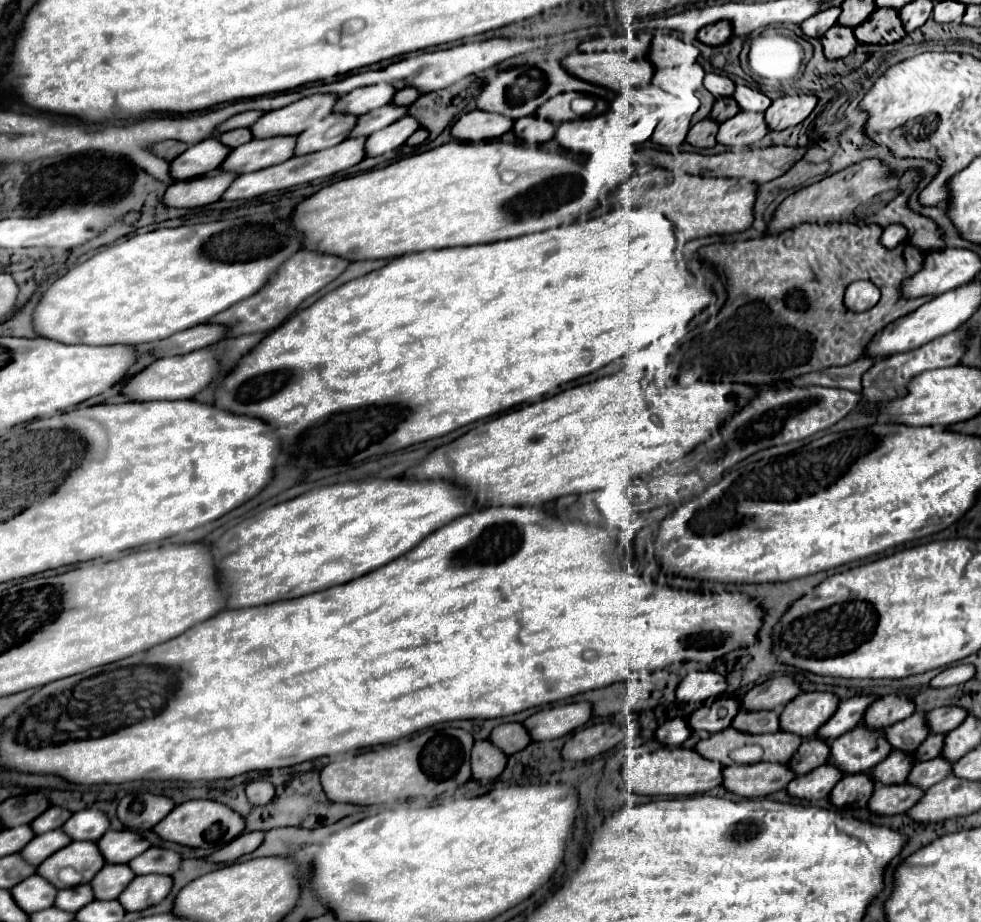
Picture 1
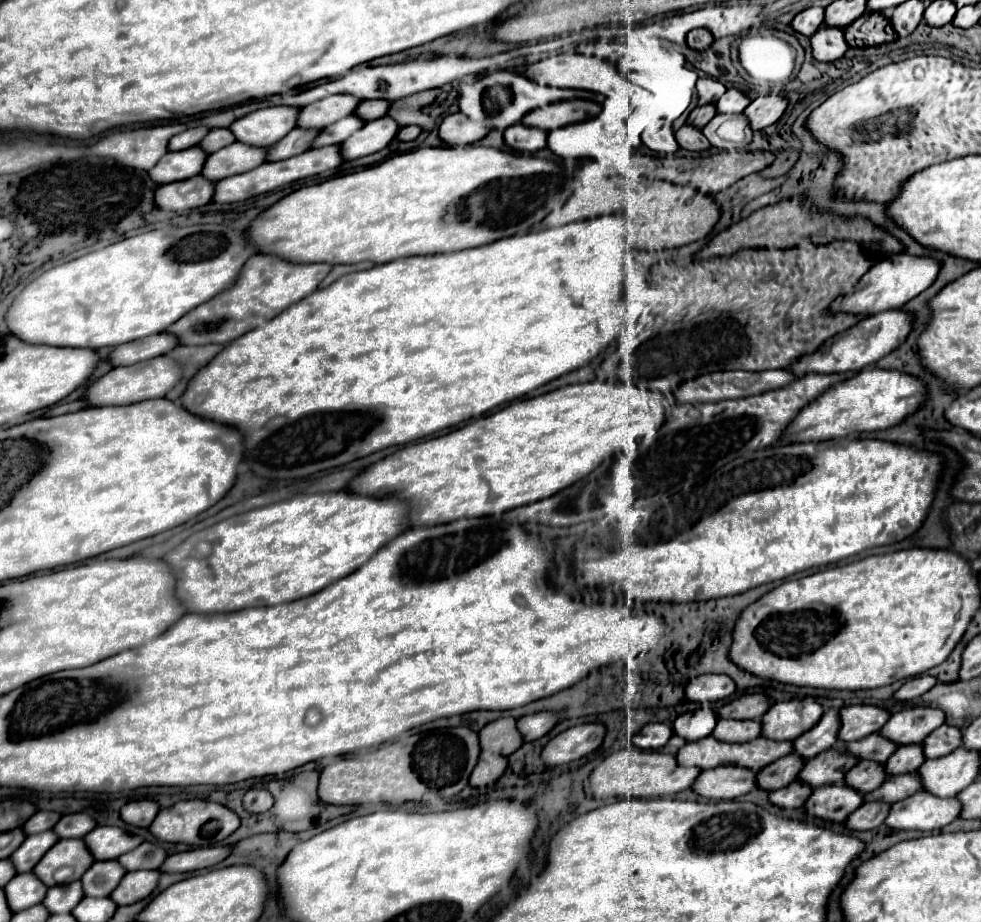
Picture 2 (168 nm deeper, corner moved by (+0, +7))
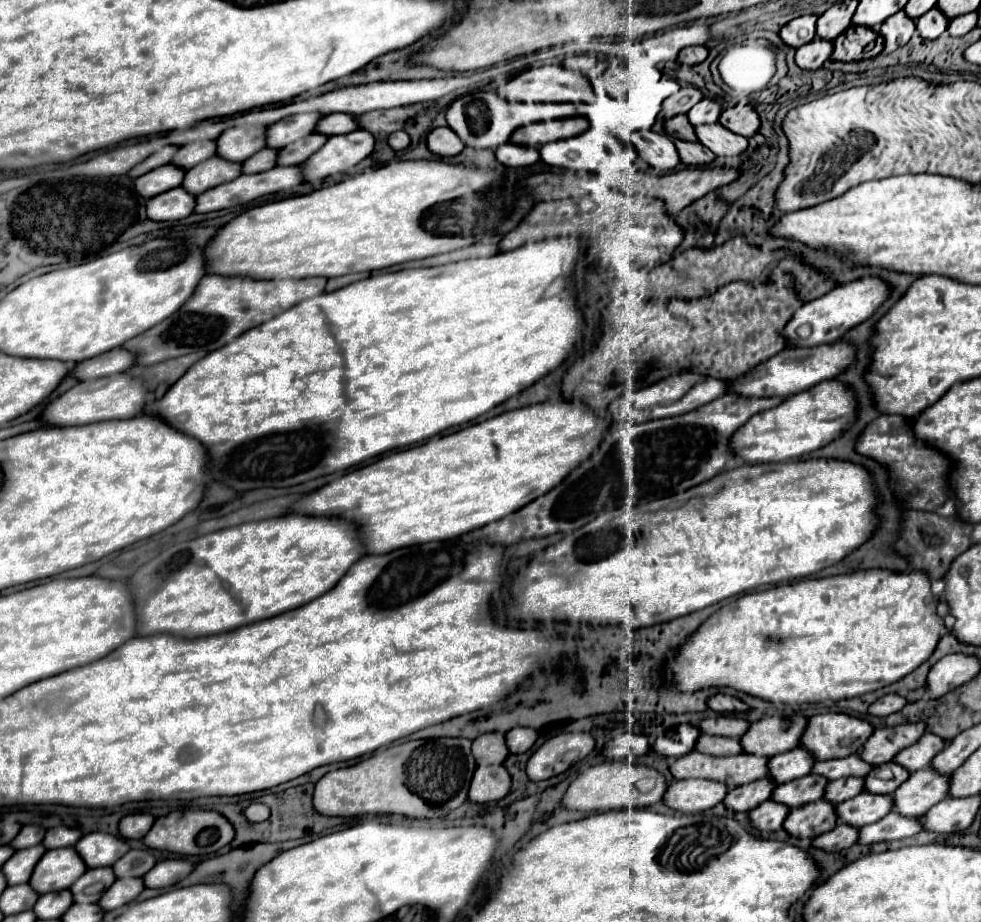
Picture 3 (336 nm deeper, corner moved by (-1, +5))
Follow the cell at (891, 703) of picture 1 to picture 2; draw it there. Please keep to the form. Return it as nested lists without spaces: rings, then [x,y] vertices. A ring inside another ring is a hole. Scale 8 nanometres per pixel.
[[[848,705],[840,709],[838,719],[840,719],[838,739],[848,743],[864,739],[866,735],[882,729],[882,725],[890,719],[890,713],[874,705]]]

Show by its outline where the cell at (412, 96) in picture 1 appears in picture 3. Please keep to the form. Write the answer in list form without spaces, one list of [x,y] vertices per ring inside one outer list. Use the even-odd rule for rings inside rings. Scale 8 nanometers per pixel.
[[[349,113],[325,115],[317,125],[317,131],[325,133],[325,135],[341,135],[341,133],[349,133],[349,131],[355,131],[355,129],[359,129],[357,117],[353,117]]]

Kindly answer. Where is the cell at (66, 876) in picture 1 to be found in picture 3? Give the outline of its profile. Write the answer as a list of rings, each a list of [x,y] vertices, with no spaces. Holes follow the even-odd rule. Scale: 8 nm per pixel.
[[[73,847],[51,849],[37,863],[29,885],[39,895],[49,891],[63,891],[69,889],[85,871],[87,865],[81,861],[79,853]]]

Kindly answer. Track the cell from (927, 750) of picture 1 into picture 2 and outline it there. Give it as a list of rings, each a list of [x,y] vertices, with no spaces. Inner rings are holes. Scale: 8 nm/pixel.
[[[904,745],[898,747],[894,751],[894,755],[890,755],[890,759],[886,761],[886,775],[904,775],[910,771],[916,771],[920,765],[924,763],[924,753],[920,745]]]

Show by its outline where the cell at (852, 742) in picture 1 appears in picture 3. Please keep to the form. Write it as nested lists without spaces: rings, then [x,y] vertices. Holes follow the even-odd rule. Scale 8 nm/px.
[[[809,773],[805,777],[799,777],[799,779],[777,785],[771,799],[783,801],[785,805],[789,805],[793,809],[793,807],[807,805],[811,801],[823,799],[825,785],[827,785],[827,781],[821,781],[821,777],[815,775],[815,773]]]

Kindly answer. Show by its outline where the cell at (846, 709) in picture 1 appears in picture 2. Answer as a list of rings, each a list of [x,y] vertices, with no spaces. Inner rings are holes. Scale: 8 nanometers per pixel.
[[[830,709],[828,713],[822,715],[818,725],[814,725],[810,731],[806,731],[794,741],[794,753],[804,761],[812,759],[822,751],[836,747],[838,743],[836,735],[838,735],[838,709]]]

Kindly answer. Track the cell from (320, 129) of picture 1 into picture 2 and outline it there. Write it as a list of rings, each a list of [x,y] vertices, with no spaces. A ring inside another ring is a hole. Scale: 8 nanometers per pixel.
[[[294,129],[290,131],[286,137],[282,137],[282,141],[278,141],[272,149],[270,149],[270,159],[266,161],[282,161],[294,155],[300,155],[302,151],[308,151],[312,141],[316,139],[318,131],[316,129]]]

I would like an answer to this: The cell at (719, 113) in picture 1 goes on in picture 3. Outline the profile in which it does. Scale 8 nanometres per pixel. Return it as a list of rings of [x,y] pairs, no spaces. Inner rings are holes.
[[[677,115],[677,117],[673,117],[673,119],[667,119],[667,121],[665,121],[665,131],[667,131],[669,137],[675,137],[675,139],[697,141],[695,131],[693,131],[693,125],[691,125],[691,121],[687,119],[687,115]]]

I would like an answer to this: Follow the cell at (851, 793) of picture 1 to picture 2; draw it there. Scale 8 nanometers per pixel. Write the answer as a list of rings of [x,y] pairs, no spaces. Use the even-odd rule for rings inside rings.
[[[834,785],[814,789],[810,799],[804,803],[804,809],[810,817],[842,823],[854,809],[858,809],[858,805],[862,805],[862,797],[854,789]]]

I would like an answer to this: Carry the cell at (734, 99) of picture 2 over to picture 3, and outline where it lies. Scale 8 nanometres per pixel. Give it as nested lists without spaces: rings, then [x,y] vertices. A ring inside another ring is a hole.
[[[707,97],[707,99],[699,101],[699,105],[695,105],[687,113],[687,117],[689,117],[689,121],[693,125],[701,125],[701,123],[717,123],[719,117],[721,117],[721,113],[723,113],[723,105],[717,99]]]

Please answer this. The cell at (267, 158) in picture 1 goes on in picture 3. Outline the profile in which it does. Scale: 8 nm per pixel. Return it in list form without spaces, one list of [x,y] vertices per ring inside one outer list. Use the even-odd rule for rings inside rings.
[[[219,155],[207,159],[207,161],[201,161],[199,165],[195,165],[193,169],[189,169],[185,173],[185,179],[183,179],[183,187],[185,189],[191,189],[191,193],[199,195],[211,187],[217,187],[221,183],[227,183],[227,181],[233,181],[237,179],[243,171],[241,171],[241,163],[235,163],[235,161],[227,161]]]

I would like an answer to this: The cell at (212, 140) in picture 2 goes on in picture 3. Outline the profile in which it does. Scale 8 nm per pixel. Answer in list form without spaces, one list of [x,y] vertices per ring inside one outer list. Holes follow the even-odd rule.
[[[195,141],[189,145],[183,145],[179,153],[171,159],[175,165],[183,165],[183,169],[191,169],[197,163],[213,157],[217,153],[217,143],[215,141]]]

